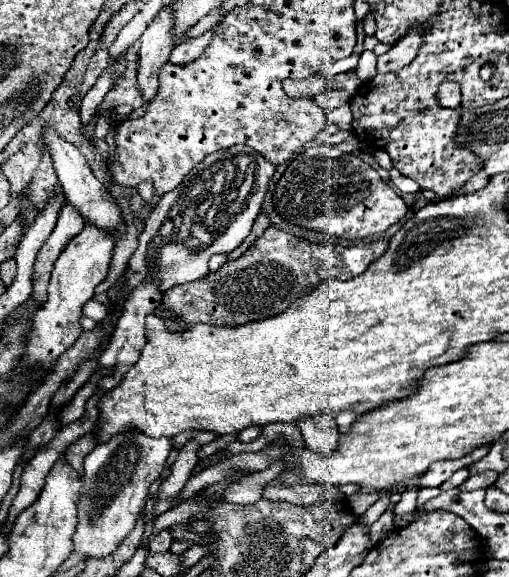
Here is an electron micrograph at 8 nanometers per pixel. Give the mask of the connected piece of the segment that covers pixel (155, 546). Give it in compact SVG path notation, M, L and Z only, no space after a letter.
M162 530L160 534L154 536L154 540L150 540L150 550L152 552L164 552L164 550L170 548L170 544L172 544L170 530Z

